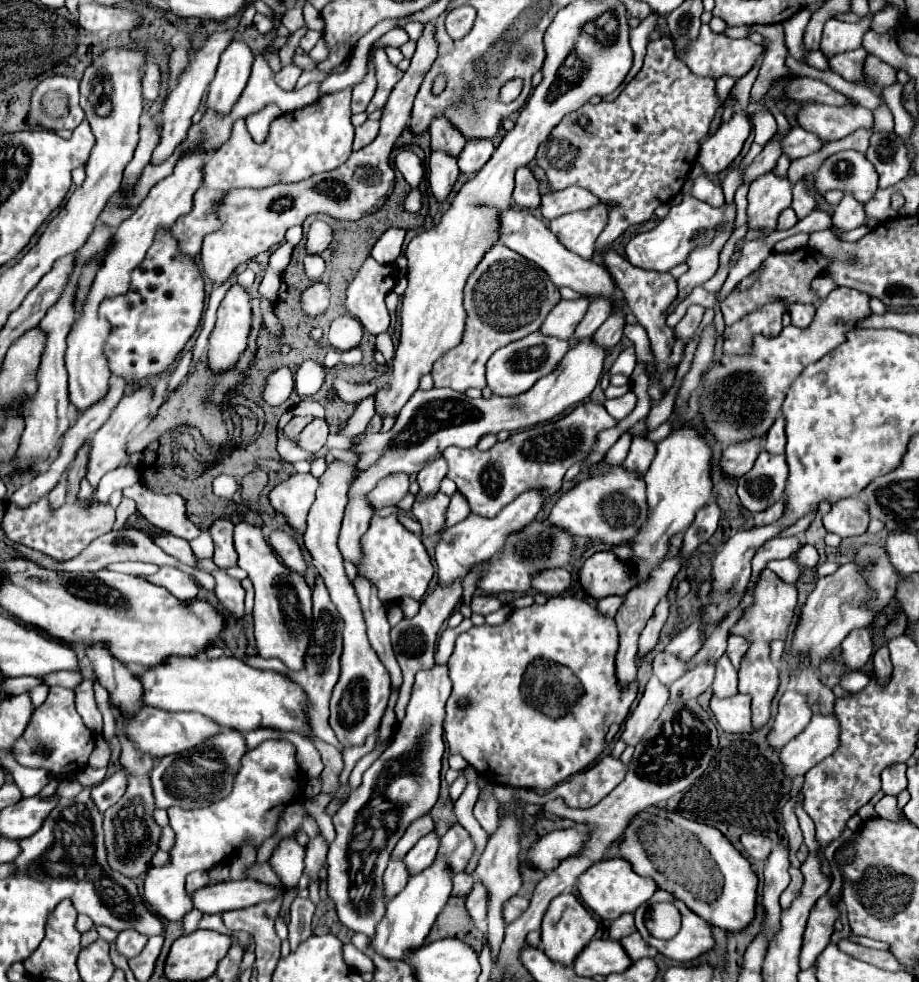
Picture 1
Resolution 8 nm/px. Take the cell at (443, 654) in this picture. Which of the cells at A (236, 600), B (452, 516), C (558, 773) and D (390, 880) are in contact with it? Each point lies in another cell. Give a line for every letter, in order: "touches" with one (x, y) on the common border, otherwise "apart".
A: apart
B: apart
C: touches (455, 642)
D: apart

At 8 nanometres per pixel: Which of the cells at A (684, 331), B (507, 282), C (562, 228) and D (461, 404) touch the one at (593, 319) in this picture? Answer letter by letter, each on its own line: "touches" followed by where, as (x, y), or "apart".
A: apart
B: apart
C: apart
D: touches (580, 338)

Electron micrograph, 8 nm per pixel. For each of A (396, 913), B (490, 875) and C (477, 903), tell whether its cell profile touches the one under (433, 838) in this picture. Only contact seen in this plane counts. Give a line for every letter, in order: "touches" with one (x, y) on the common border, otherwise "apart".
A: touches (426, 867)
B: apart
C: apart

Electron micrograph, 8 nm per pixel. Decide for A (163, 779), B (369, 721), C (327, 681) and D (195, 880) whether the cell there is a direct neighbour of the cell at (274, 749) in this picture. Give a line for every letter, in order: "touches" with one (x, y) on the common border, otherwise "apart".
A: touches (217, 800)
B: apart
C: apart
D: touches (187, 876)

